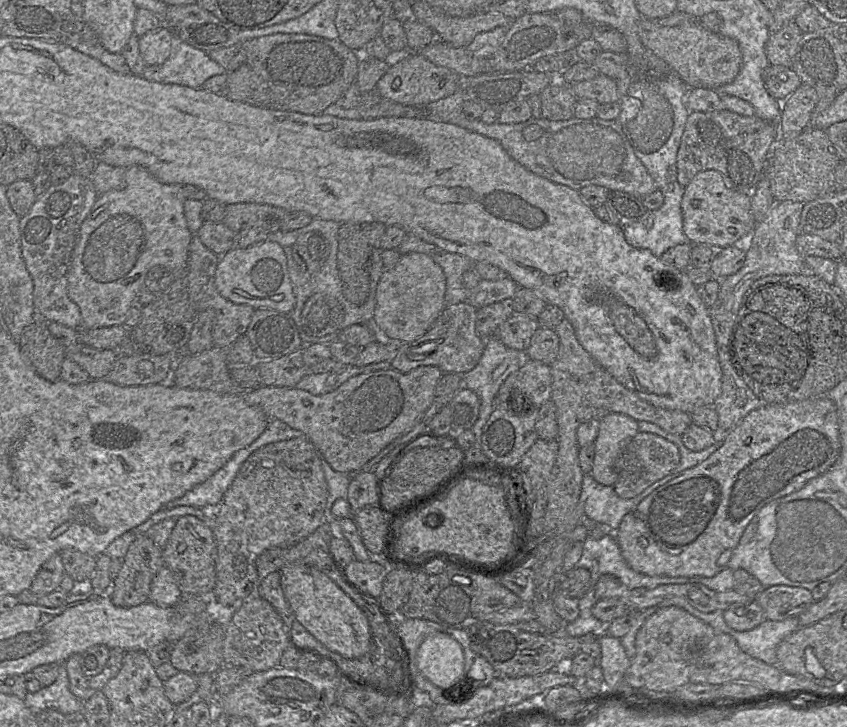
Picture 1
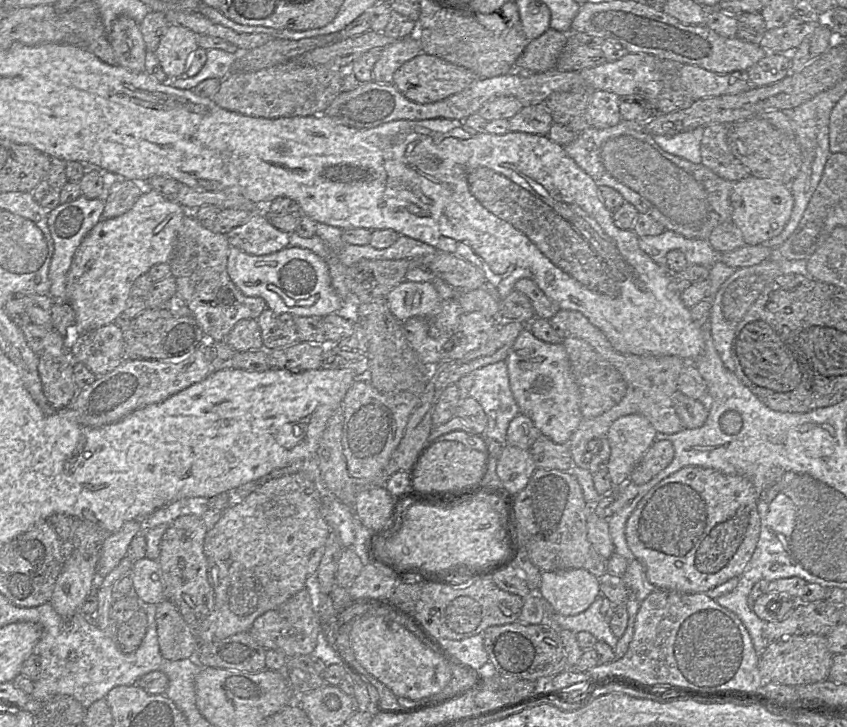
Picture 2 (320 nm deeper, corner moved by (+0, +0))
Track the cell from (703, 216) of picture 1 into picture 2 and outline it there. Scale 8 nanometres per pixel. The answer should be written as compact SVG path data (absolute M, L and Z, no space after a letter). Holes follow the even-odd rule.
M748 175L734 183L731 205L731 222L742 232L745 244L756 245L782 232L791 216L794 198L789 185Z

